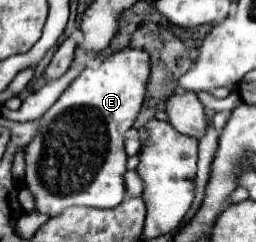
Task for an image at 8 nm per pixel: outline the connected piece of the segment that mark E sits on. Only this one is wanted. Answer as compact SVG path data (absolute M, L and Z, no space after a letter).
M136 48L114 52L102 58L96 68L84 68L64 90L58 102L54 102L40 118L40 132L26 148L24 178L38 212L56 216L72 204L114 208L124 200L124 174L128 158L124 152L124 138L140 114L148 74L148 52Z

